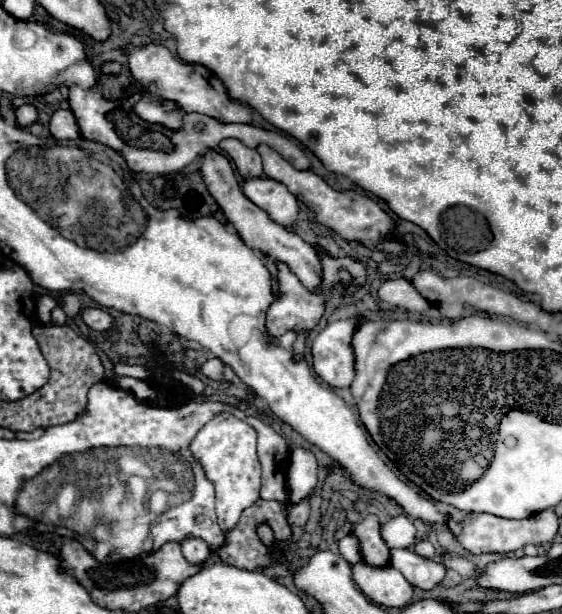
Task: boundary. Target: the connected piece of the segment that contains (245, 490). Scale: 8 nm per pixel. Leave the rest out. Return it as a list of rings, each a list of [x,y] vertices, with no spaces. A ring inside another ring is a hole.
[[[221,412],[199,430],[191,442],[191,450],[203,464],[207,478],[215,484],[219,526],[223,532],[227,532],[237,524],[241,512],[259,498],[261,464],[257,458],[257,432],[233,414]]]

